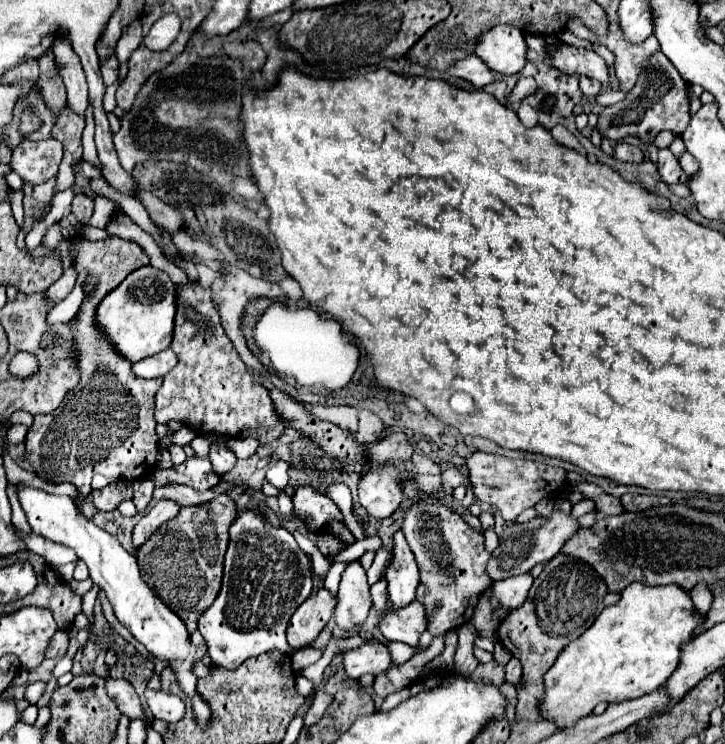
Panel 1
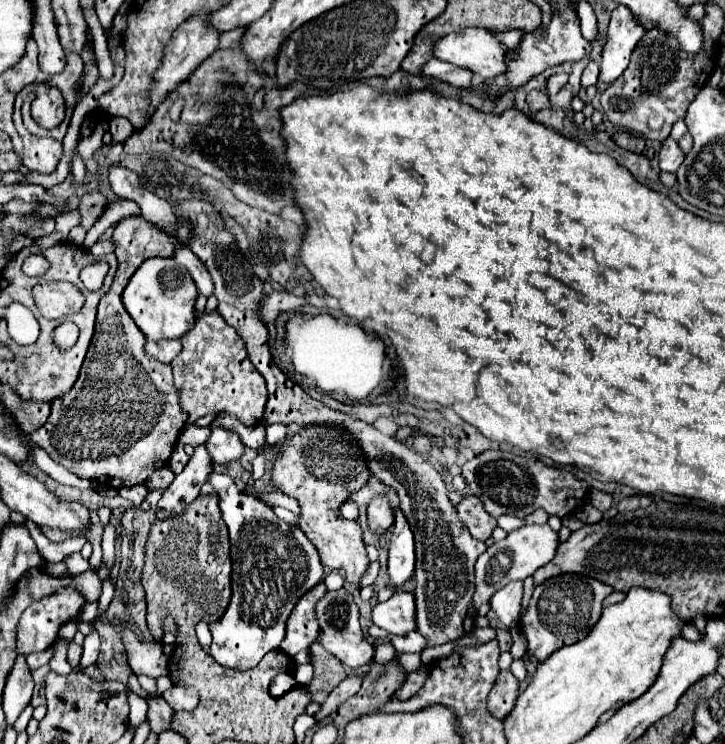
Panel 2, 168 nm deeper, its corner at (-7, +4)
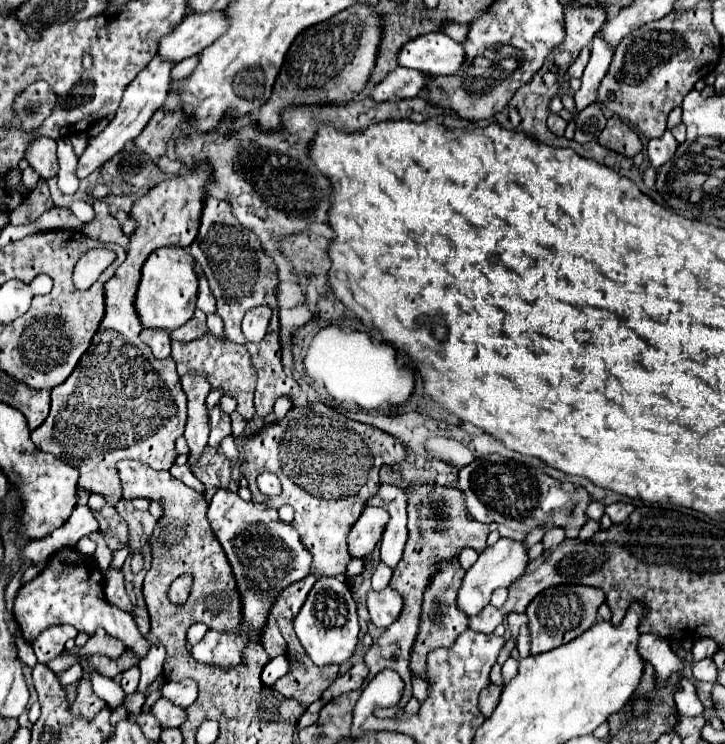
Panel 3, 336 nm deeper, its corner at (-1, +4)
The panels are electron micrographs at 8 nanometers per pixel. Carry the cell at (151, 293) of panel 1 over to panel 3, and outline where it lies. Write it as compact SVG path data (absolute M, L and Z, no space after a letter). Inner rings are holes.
M161 248L145 260L135 296L135 310L143 328L161 328L171 332L193 316L197 302L197 274L193 264L193 258L183 248Z

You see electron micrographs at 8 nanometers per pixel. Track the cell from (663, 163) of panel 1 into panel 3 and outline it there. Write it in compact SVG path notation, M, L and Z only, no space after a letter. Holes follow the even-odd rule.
M665 130L665 134L661 138L649 140L647 156L651 160L651 166L661 168L665 162L669 162L675 156L675 150L677 150L677 142L669 130Z

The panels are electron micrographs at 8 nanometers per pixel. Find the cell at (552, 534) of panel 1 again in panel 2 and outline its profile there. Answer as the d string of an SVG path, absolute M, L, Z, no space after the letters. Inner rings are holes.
M549 524L543 526L523 526L519 530L513 530L503 538L501 542L493 542L487 552L477 560L475 564L475 594L473 594L473 606L479 616L485 616L489 612L489 600L493 592L503 588L505 584L513 580L525 580L531 576L537 568L545 566L549 560L553 560L557 552L557 532L549 528Z

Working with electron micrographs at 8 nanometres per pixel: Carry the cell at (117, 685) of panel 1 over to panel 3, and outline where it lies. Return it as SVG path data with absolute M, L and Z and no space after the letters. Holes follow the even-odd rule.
M159 698L153 704L151 714L159 720L161 728L177 728L185 720L185 710L179 708L179 706L175 706L175 704L171 704L169 700L163 700L163 698Z

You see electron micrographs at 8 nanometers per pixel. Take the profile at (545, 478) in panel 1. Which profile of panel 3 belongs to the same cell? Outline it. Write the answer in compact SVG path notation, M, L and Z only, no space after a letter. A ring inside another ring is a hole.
M489 454L463 466L457 482L465 494L467 510L475 520L499 522L521 532L531 532L535 526L545 526L547 530L551 526L563 526L567 536L575 538L587 520L585 510L591 502L585 488L559 482L533 466L499 454Z

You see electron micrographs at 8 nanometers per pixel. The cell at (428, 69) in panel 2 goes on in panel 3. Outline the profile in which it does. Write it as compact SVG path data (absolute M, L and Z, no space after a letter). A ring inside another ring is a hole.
M399 66L399 68L395 68L395 72L391 72L391 76L387 76L387 80L383 80L377 88L371 90L371 96L377 102L393 100L393 96L413 98L423 92L423 88L425 88L423 84L429 84L427 78L433 78L433 76L427 72Z

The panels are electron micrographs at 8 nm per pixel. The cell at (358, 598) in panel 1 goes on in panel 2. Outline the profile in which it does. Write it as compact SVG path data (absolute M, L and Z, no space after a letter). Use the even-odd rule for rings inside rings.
M309 424L309 428L299 428L281 448L277 460L271 468L271 484L283 494L299 502L301 512L307 512L309 522L305 524L307 538L318 550L323 566L333 566L341 570L347 582L359 584L369 562L363 542L361 526L355 520L345 520L339 514L339 508L349 500L349 496L361 490L371 478L371 472L365 464L361 446L345 428L329 424Z

